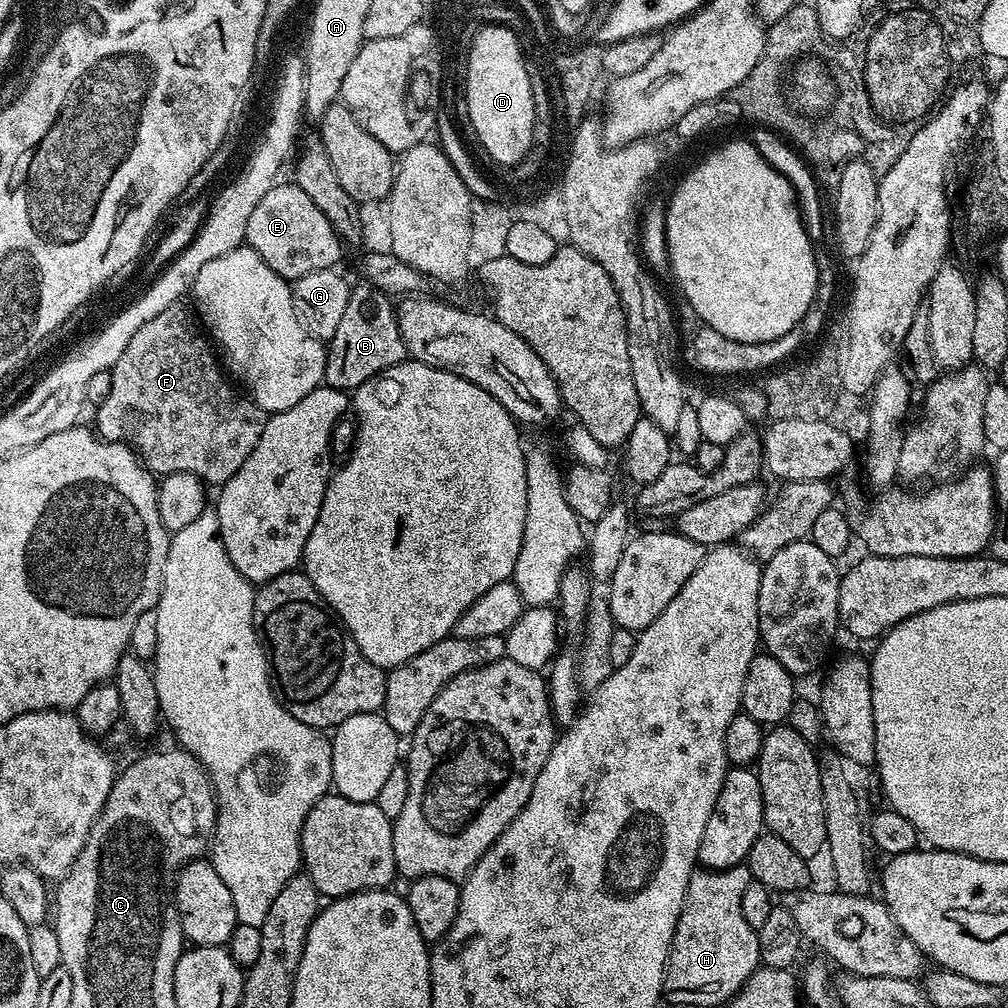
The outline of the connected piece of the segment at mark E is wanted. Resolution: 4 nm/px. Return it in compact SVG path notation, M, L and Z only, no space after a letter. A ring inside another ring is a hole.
M277 182L270 190L266 190L266 195L258 206L254 206L254 214L250 214L250 222L246 222L246 234L244 235L247 247L252 248L278 274L286 281L302 278L302 274L310 274L314 270L326 270L336 268L340 260L340 246L342 239L336 232L334 226L326 218L322 210L310 199L304 190L300 189L295 182Z

